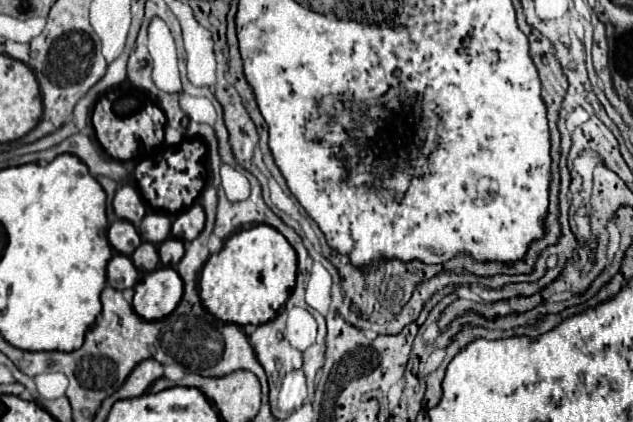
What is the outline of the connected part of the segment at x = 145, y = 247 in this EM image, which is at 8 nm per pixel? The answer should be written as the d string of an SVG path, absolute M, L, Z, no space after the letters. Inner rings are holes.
M141 243L133 255L131 255L133 265L137 267L137 271L141 273L149 273L153 269L159 267L159 255L157 255L157 247L153 243Z

